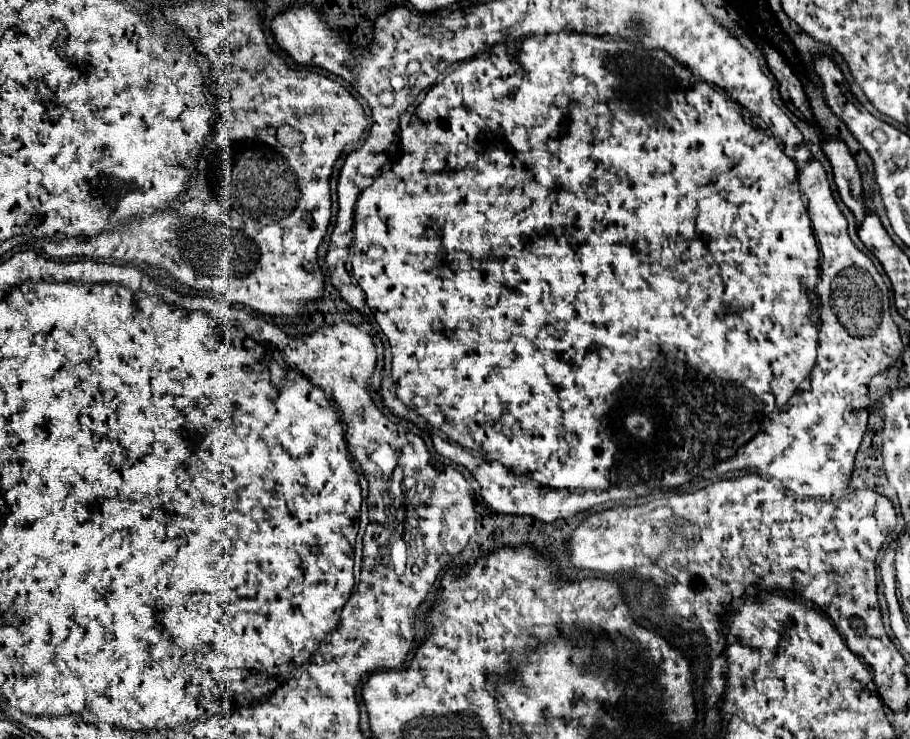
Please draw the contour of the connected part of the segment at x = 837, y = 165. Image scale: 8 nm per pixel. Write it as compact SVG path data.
M838 138L824 140L824 154L828 156L834 168L834 180L836 180L840 198L850 208L850 212L856 216L856 226L860 226L866 216L866 206L864 206L864 192L862 192L858 166L852 154L848 152L846 144Z

